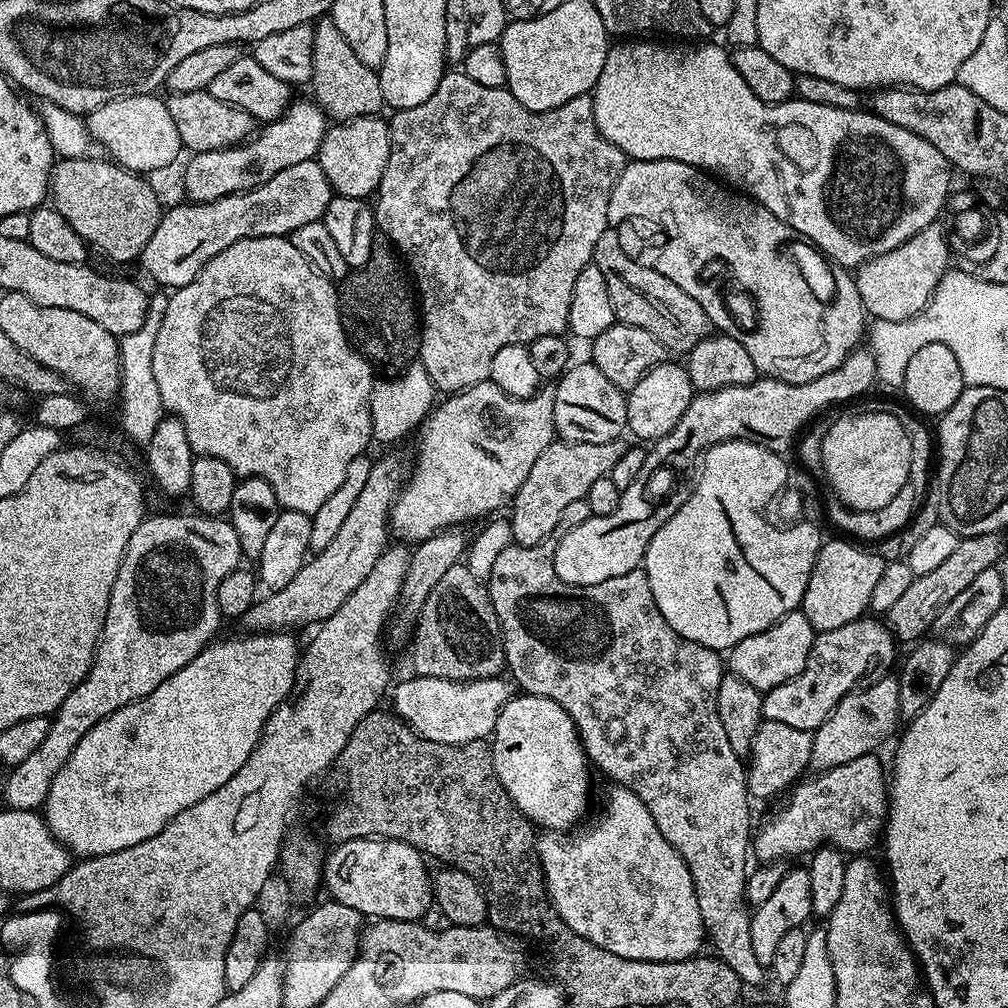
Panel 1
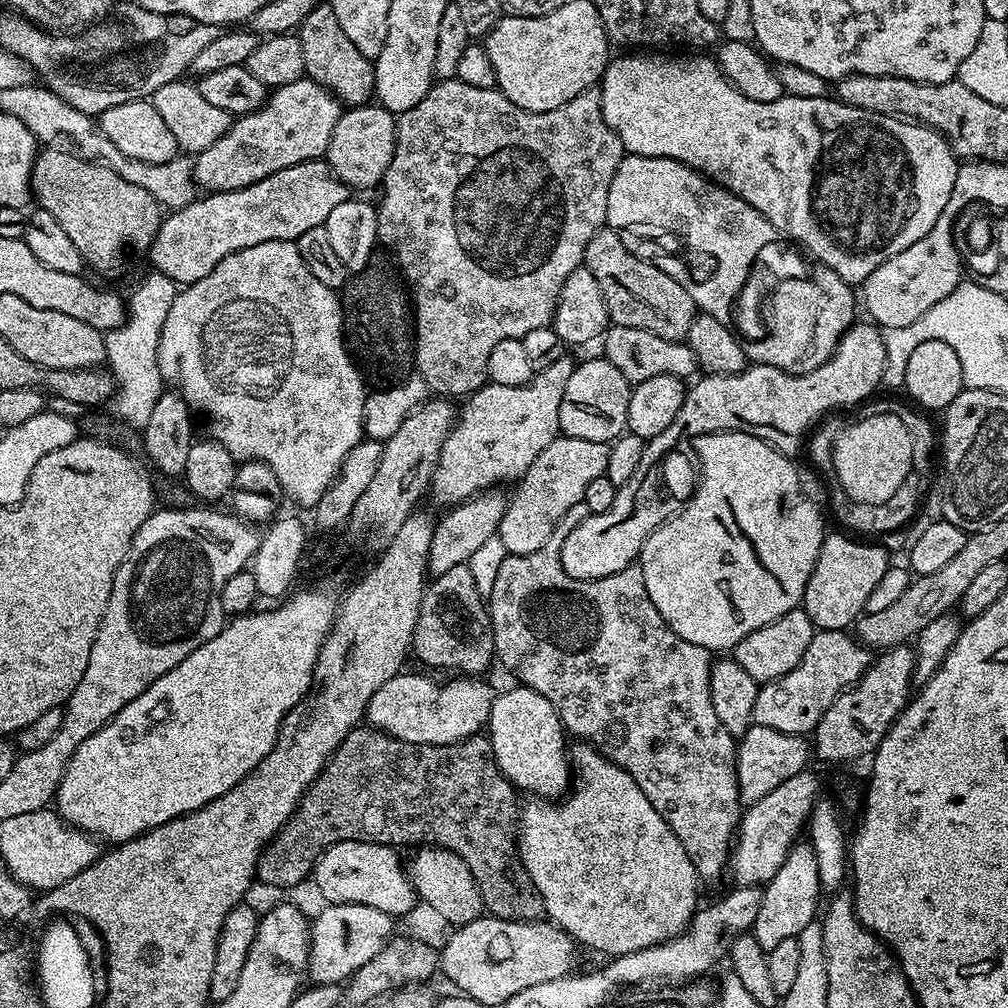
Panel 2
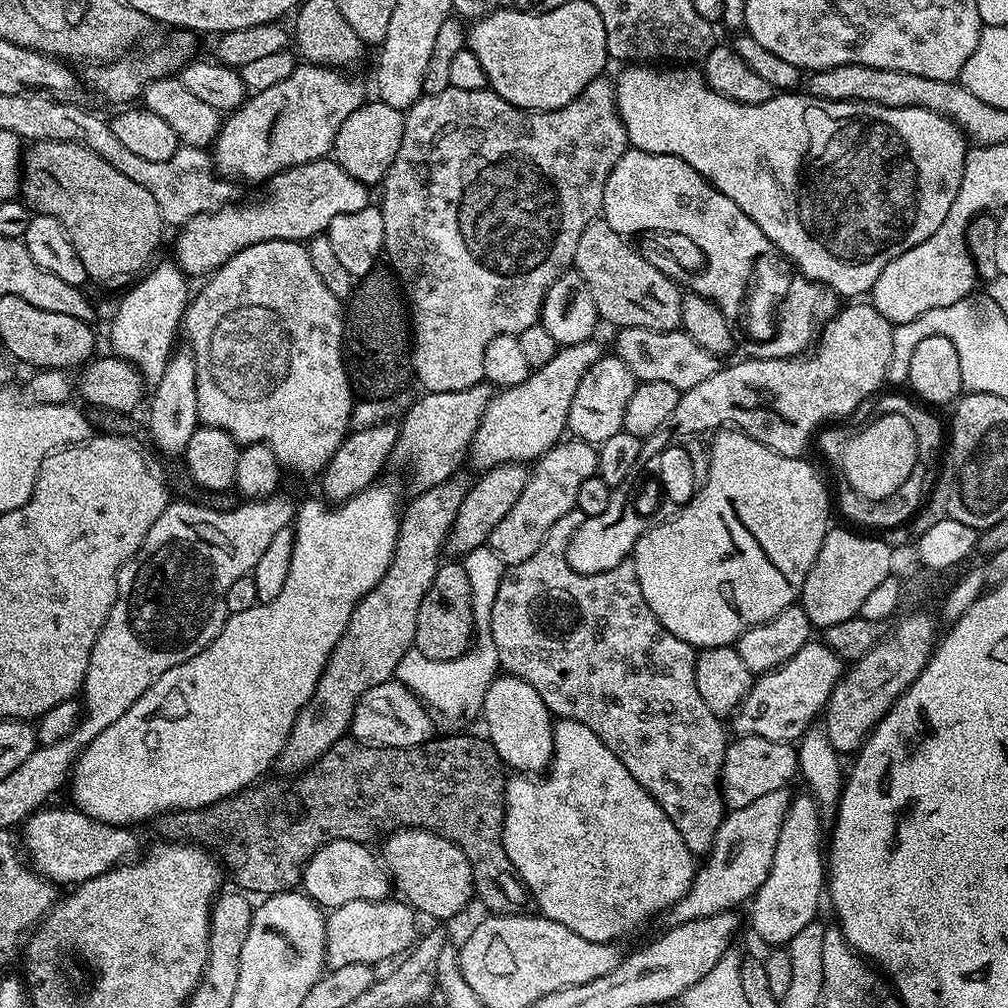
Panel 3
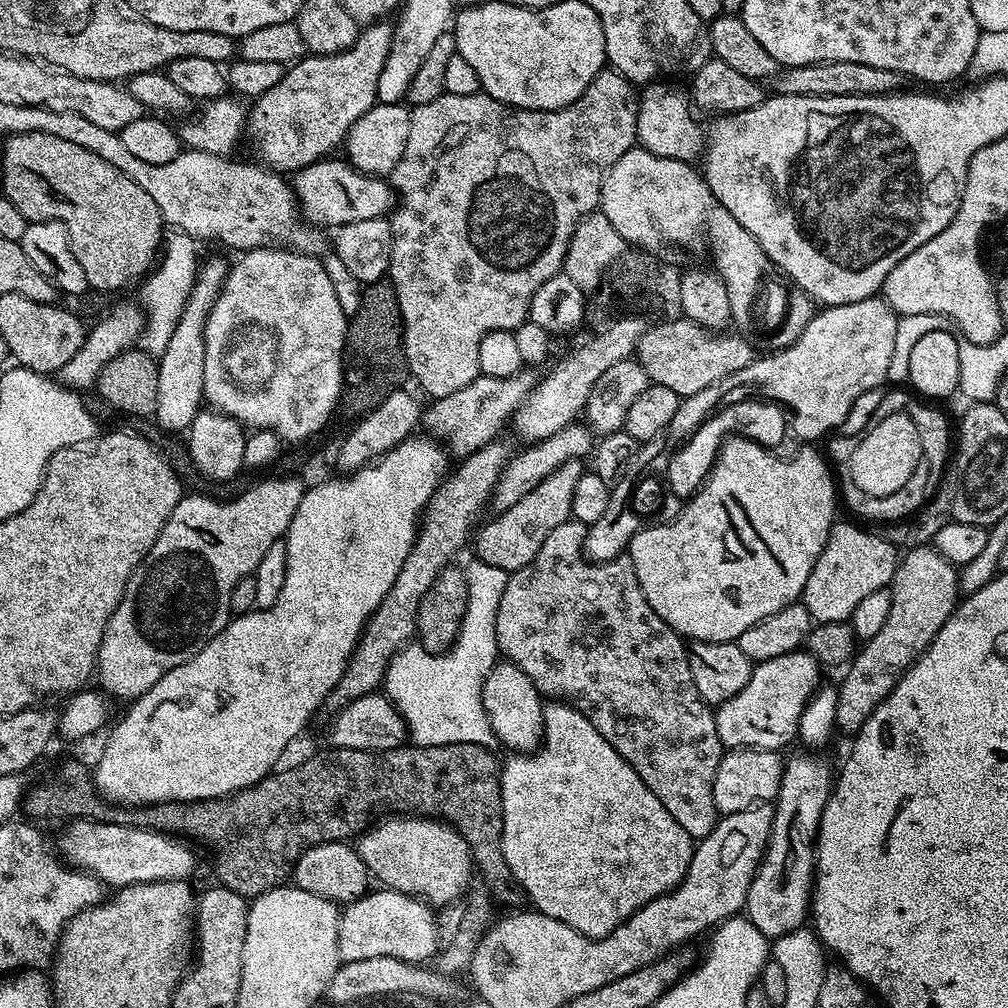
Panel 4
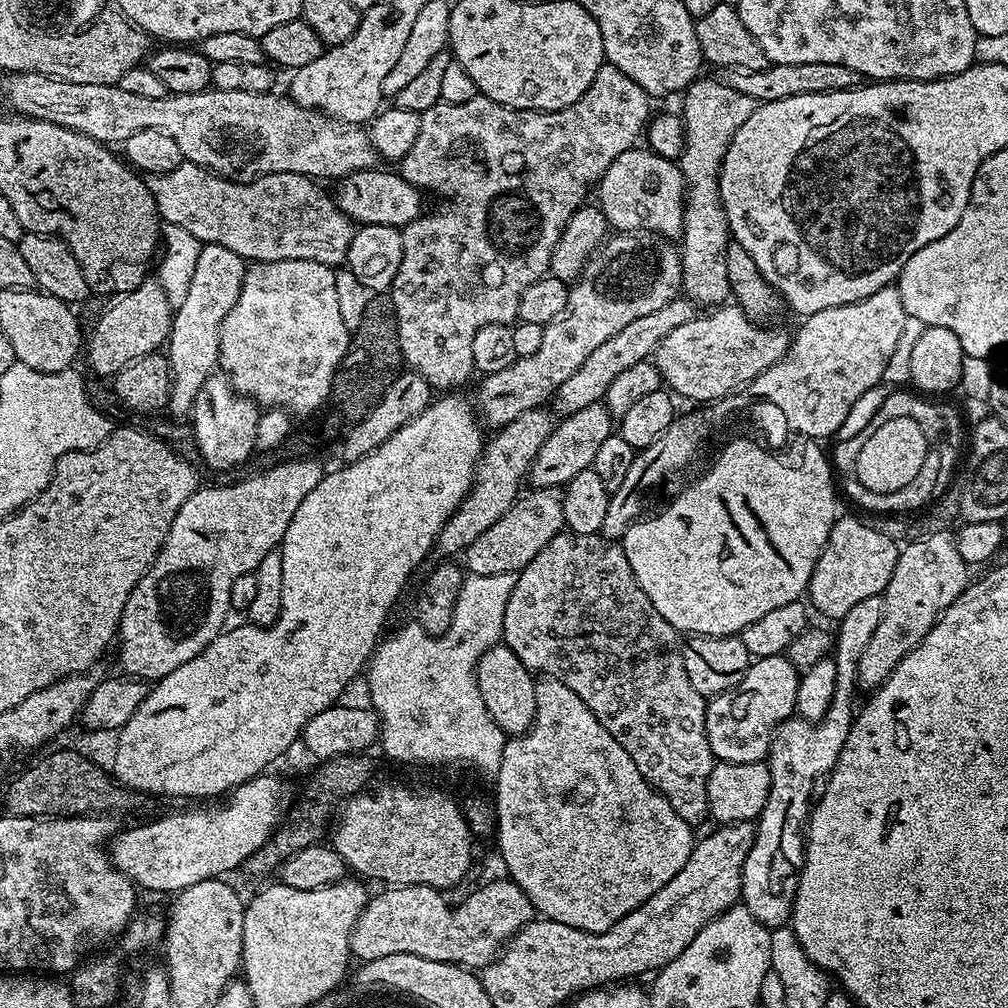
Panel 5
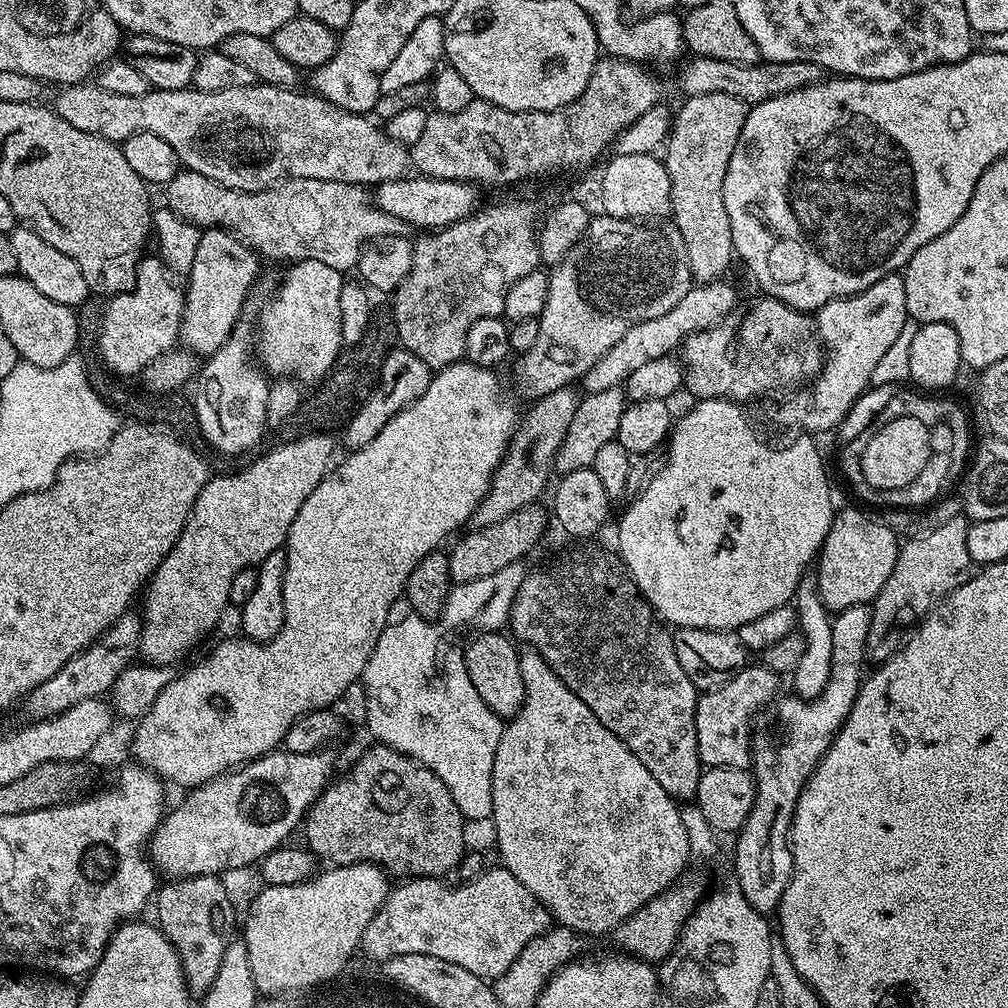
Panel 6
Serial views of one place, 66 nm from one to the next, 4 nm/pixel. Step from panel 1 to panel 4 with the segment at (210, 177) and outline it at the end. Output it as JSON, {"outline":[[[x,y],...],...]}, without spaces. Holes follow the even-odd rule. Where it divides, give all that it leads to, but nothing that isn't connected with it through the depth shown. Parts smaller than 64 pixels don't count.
{"outline":[[[388,22],[369,24],[352,48],[337,56],[305,55],[285,71],[274,90],[255,97],[256,105],[246,116],[246,134],[269,169],[292,174],[343,145],[350,126],[378,102],[378,74],[386,66],[393,31]]]}

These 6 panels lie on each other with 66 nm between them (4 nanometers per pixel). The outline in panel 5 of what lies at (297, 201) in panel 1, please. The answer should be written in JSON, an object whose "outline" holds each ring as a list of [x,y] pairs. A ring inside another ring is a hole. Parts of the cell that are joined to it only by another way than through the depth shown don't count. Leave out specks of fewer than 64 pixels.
{"outline":[[[369,170],[366,172],[352,172],[343,177],[334,191],[334,199],[348,219],[357,225],[377,224],[378,226],[390,226],[403,229],[410,222],[414,222],[425,211],[425,193],[416,188],[399,171],[380,172],[381,170]]]}

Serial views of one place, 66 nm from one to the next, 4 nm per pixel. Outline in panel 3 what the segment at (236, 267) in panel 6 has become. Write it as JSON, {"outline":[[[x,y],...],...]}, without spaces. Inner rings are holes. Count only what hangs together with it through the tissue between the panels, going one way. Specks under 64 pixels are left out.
{"outline":[[[173,351],[166,362],[166,370],[162,379],[151,389],[148,408],[148,432],[160,452],[168,456],[183,457],[186,446],[190,446],[190,438],[194,438],[200,424],[198,418],[198,394],[196,393],[196,363],[191,351]]]}

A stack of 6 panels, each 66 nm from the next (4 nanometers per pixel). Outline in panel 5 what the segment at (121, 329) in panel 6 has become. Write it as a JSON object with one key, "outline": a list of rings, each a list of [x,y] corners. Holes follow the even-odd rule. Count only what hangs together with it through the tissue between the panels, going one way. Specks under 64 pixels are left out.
{"outline":[[[145,279],[134,291],[116,293],[108,309],[100,316],[100,321],[92,328],[92,337],[86,340],[86,356],[88,352],[88,364],[93,368],[95,375],[100,378],[115,377],[130,362],[142,358],[146,354],[155,352],[165,347],[169,330],[172,328],[174,310],[167,301],[165,293],[155,279]]]}

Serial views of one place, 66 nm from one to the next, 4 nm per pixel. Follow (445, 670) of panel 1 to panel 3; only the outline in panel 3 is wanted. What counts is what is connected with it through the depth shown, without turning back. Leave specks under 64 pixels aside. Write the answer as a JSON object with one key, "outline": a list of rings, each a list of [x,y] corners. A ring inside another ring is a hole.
{"outline":[[[441,563],[436,571],[422,606],[418,606],[418,626],[416,627],[415,651],[426,654],[428,660],[453,660],[466,654],[472,647],[476,635],[474,614],[472,613],[472,587],[463,563]]]}

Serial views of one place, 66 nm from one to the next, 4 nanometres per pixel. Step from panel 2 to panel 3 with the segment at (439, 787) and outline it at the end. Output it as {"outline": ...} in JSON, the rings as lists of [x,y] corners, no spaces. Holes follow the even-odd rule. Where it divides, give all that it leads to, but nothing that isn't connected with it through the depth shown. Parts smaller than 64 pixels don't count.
{"outline":[[[483,735],[444,736],[441,740],[433,738],[427,740],[425,744],[419,744],[413,748],[375,748],[369,744],[359,744],[354,739],[345,738],[339,740],[334,746],[330,746],[330,750],[326,750],[326,754],[319,756],[311,766],[299,773],[293,779],[296,781],[285,792],[279,792],[272,784],[266,785],[265,788],[249,786],[243,788],[240,792],[234,793],[232,796],[227,796],[225,800],[219,800],[216,804],[208,804],[204,808],[185,808],[174,812],[163,812],[162,815],[155,817],[151,821],[150,827],[160,835],[157,837],[164,842],[191,842],[201,846],[213,846],[212,844],[218,843],[223,836],[229,836],[232,839],[233,846],[236,847],[235,887],[248,894],[257,892],[257,897],[260,898],[277,896],[280,892],[293,891],[303,881],[304,865],[324,844],[329,844],[335,840],[349,840],[359,844],[368,844],[373,842],[372,840],[378,839],[377,841],[379,841],[381,838],[387,838],[393,832],[402,828],[425,828],[428,832],[433,832],[450,842],[454,842],[460,847],[462,854],[466,854],[466,862],[470,862],[470,870],[472,871],[472,887],[475,899],[477,901],[481,900],[488,907],[487,911],[489,913],[497,916],[518,916],[527,909],[524,907],[530,904],[530,897],[526,885],[512,871],[510,858],[506,858],[506,846],[504,845],[504,790],[506,787],[506,775],[504,776],[504,772],[506,773],[504,761],[500,759],[500,755],[496,753],[494,746]]]}

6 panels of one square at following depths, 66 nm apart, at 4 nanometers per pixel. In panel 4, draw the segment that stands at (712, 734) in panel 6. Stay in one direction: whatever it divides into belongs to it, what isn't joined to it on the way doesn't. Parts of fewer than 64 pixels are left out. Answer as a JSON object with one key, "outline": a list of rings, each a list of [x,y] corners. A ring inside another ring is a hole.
{"outline":[[[806,650],[782,654],[782,658],[759,661],[753,667],[750,682],[746,682],[746,686],[742,686],[742,690],[738,690],[738,694],[734,694],[734,698],[722,702],[715,709],[716,730],[721,744],[728,750],[734,748],[784,750],[791,740],[797,739],[796,731],[798,722],[802,718],[802,710],[806,708],[810,698],[822,683],[820,671],[822,671],[821,665]]]}

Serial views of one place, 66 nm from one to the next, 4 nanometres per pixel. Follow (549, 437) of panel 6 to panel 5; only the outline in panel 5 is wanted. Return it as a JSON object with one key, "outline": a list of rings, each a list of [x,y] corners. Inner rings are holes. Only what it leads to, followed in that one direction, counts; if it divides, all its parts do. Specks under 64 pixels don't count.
{"outline":[[[543,407],[530,410],[514,422],[510,422],[505,428],[499,429],[496,436],[487,441],[484,445],[483,452],[480,453],[480,460],[476,464],[476,474],[474,483],[469,492],[464,495],[464,501],[456,507],[456,513],[442,526],[439,536],[436,537],[434,545],[435,551],[441,552],[441,557],[452,558],[455,554],[463,553],[464,549],[474,542],[474,538],[479,538],[485,530],[490,530],[506,510],[516,503],[521,495],[522,487],[525,483],[530,466],[542,450],[542,442],[551,434],[554,427],[554,420],[544,413]]]}

